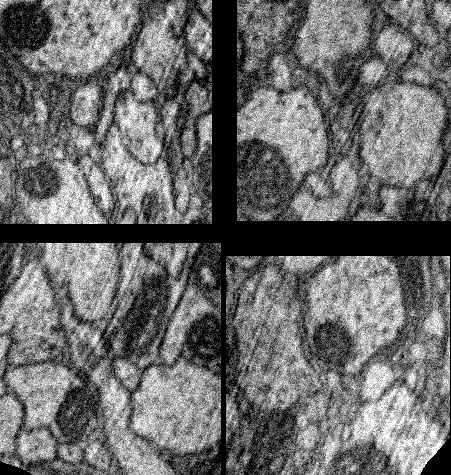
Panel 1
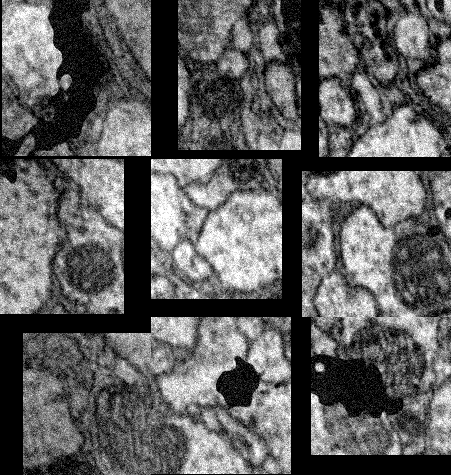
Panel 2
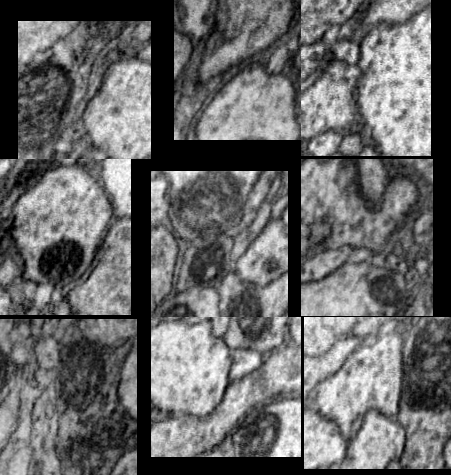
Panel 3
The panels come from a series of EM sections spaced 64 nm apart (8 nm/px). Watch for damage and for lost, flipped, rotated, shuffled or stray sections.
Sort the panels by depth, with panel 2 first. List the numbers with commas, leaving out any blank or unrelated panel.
2, 1, 3

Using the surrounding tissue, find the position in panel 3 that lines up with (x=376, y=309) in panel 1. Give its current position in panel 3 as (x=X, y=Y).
(x=46, y=215)

